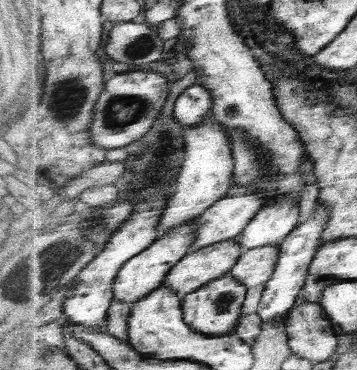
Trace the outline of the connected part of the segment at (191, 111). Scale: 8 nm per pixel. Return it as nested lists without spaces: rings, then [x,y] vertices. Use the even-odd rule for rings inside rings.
[[[194,83],[176,99],[173,116],[185,127],[194,127],[212,118],[213,94],[206,86]]]

